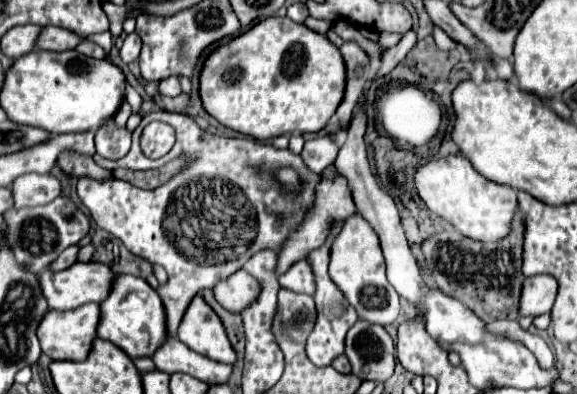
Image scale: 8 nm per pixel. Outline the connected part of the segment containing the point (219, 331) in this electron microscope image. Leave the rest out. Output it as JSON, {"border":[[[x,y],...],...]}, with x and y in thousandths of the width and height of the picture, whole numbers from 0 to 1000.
{"border":[[[345,746],[331,761],[328,782],[321,787],[307,853],[317,873],[331,878],[338,893],[366,914],[386,924],[407,919],[407,888],[397,873],[383,812]]]}

